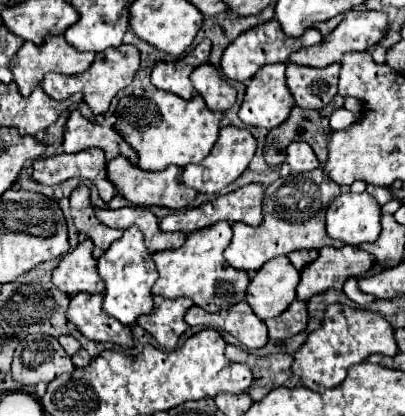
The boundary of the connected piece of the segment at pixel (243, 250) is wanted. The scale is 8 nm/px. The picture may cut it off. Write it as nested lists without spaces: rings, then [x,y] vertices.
[[[323,166],[311,172],[293,174],[293,180],[279,186],[277,190],[267,188],[263,196],[263,224],[247,226],[243,222],[235,222],[233,240],[225,250],[225,260],[237,270],[253,274],[267,260],[295,250],[321,250],[325,246],[343,248],[345,244],[341,240],[333,240],[325,232],[325,210],[339,194],[339,184],[335,184],[331,176],[323,172]]]

